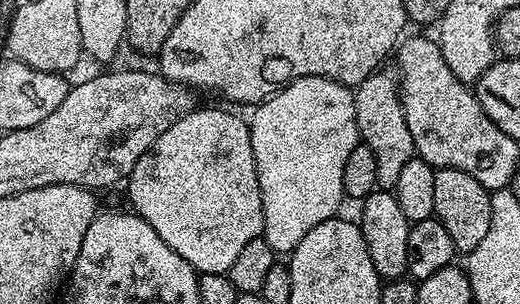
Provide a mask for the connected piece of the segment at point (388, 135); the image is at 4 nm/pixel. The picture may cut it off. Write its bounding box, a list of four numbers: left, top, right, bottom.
[354,71,416,191]

